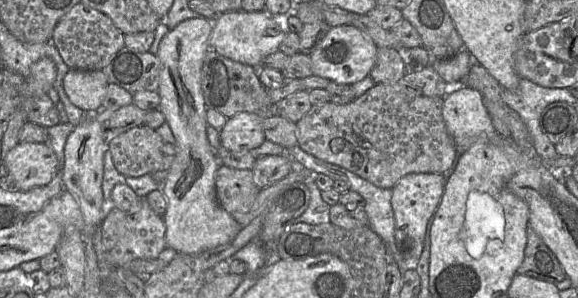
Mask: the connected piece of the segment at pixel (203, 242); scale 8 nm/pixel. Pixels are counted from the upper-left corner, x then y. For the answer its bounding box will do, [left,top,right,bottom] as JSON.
[157,17,240,254]

